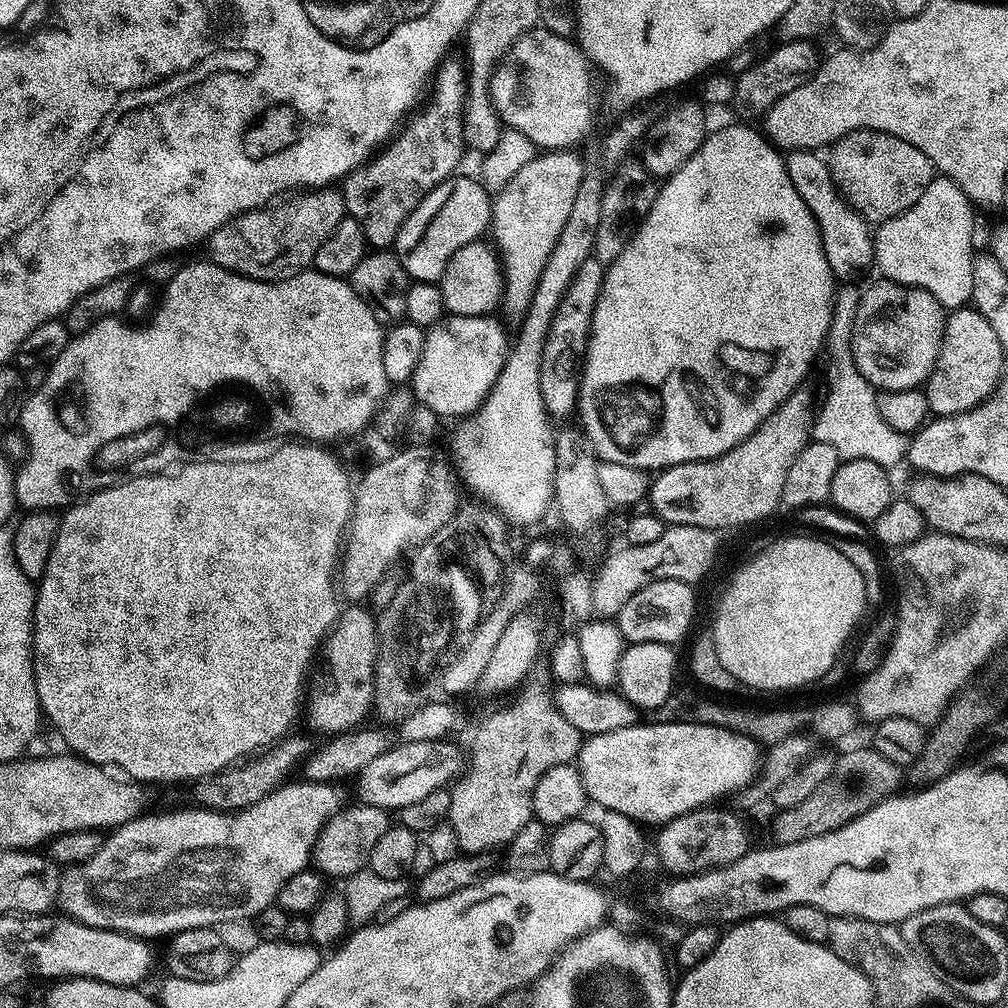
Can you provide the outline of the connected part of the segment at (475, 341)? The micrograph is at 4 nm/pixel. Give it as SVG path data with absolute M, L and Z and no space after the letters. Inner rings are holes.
M448 314L425 331L422 356L418 358L418 366L410 381L410 389L412 388L413 394L416 395L415 403L417 405L429 408L440 418L446 418L446 416L466 417L479 407L498 378L510 351L510 338L508 340L503 326L495 320L496 318L492 314L486 316Z

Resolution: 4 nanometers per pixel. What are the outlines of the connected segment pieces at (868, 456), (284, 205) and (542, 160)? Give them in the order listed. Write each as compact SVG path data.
M843 281L836 288L832 301L830 330L827 331L825 351L834 361L832 386L824 402L817 411L815 439L822 444L833 446L843 461L864 459L876 462L887 470L907 459L909 437L900 431L892 430L883 422L877 406L877 389L861 376L853 358L853 326L857 316L861 287L851 281Z
M332 186L304 190L291 198L281 199L275 206L243 212L218 226L206 241L206 256L226 270L255 280L278 280L293 270L307 269L314 254L318 254L318 246L334 234L334 226L345 218L343 191Z
M544 150L533 160L526 162L501 192L495 193L492 202L492 222L490 225L491 243L500 260L504 276L504 295L502 297L502 312L508 316L522 318L527 314L534 290L538 286L538 278L542 278L542 270L558 242L558 234L562 234L562 226L566 226L566 218L570 218L570 210L574 206L574 198L578 198L580 183L586 167L575 156L572 150Z

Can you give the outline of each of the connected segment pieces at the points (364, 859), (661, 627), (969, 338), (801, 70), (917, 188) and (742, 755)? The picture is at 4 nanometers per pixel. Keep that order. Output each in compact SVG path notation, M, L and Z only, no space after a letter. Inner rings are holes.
M352 802L349 808L341 807L328 819L316 840L312 851L313 867L325 877L347 878L355 872L365 871L378 838L382 838L382 834L386 834L386 830L390 827L388 816L389 813L383 808L359 802Z
M655 580L650 586L642 586L626 606L622 606L618 617L618 627L628 644L658 642L679 645L679 640L692 628L696 616L696 596L693 585L677 580Z
M975 307L951 309L944 322L938 358L922 385L929 413L933 417L953 416L977 408L995 392L1000 377L1005 375L1004 356L1006 349L998 342L998 334Z
M790 40L777 43L777 48L769 56L761 58L757 64L752 64L744 73L735 77L736 89L734 90L731 107L736 108L737 117L748 118L744 116L760 116L771 113L774 102L790 90L805 84L812 75L815 74L818 67L816 60L816 44L806 40Z
M860 128L836 141L826 161L839 195L872 226L910 210L910 206L922 198L922 190L934 179L932 160L926 158L918 146L910 146L910 142L902 142L902 138L869 128Z
M677 718L672 724L661 724L659 722L651 722L652 724L644 724L637 722L634 726L623 728L622 730L614 730L606 734L598 734L597 736L587 737L580 745L580 752L574 761L580 770L582 778L582 786L586 790L589 801L594 805L601 804L601 809L609 812L617 812L618 814L626 814L632 820L639 822L641 825L656 824L655 826L663 826L669 824L674 818L678 818L687 812L693 812L696 808L702 808L711 805L719 796L728 796L731 792L736 792L739 788L747 789L749 785L755 781L758 775L758 765L762 760L762 752L755 740L749 736L740 736L737 732L732 732L729 728L719 728L713 724L696 724L693 720L687 718Z

